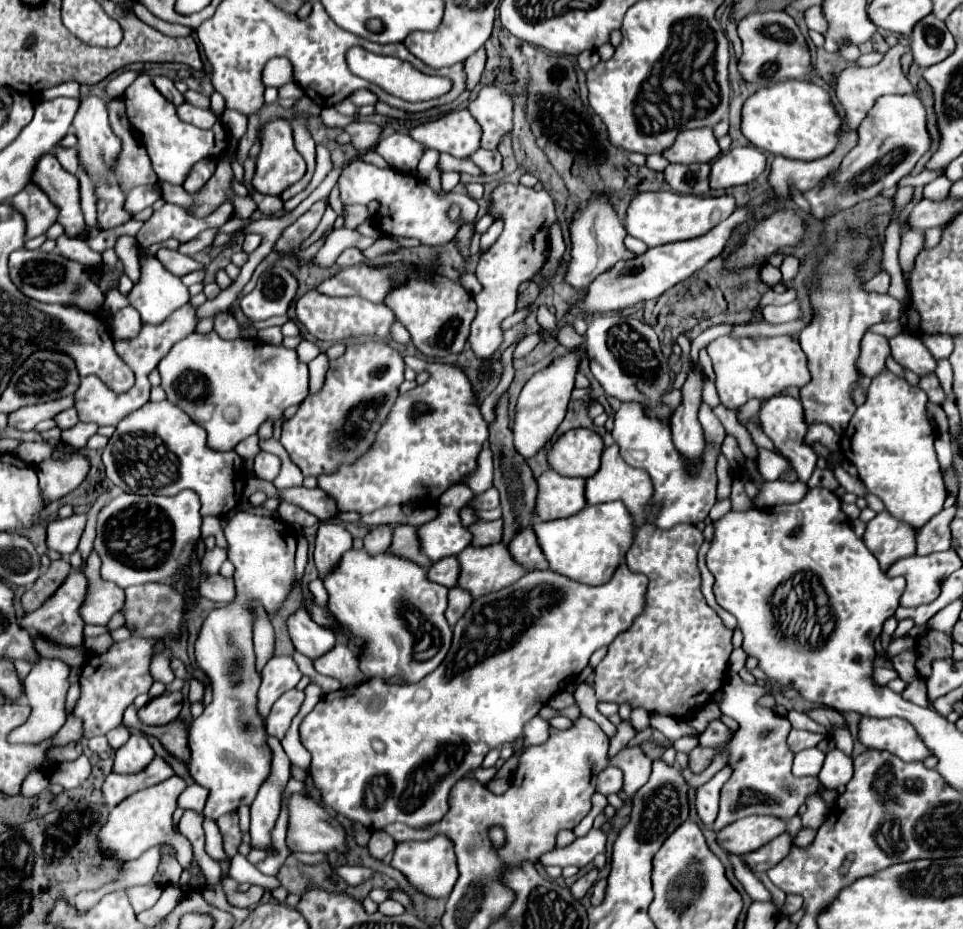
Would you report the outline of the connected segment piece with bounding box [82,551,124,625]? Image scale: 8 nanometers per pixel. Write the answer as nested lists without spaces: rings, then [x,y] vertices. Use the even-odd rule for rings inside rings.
[[[92,551],[86,559],[86,577],[90,579],[90,595],[82,605],[82,619],[88,625],[108,625],[110,617],[124,607],[124,589],[100,577],[100,555]]]

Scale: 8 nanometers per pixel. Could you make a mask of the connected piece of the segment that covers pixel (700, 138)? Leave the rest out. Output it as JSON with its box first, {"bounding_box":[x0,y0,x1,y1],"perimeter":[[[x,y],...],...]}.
{"bounding_box":[664,127,720,163],"perimeter":[[[702,127],[694,131],[680,131],[676,141],[664,149],[664,157],[670,163],[710,163],[720,153],[718,141],[712,127]]]}

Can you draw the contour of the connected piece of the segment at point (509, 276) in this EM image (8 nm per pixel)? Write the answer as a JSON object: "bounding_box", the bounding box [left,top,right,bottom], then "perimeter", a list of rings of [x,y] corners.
{"bounding_box":[468,183,558,363],"perimeter":[[[500,183],[498,187],[494,187],[486,213],[494,219],[502,219],[504,231],[496,245],[480,257],[480,263],[476,267],[476,277],[482,283],[482,291],[474,295],[478,303],[478,315],[472,321],[468,343],[478,359],[490,363],[504,339],[500,323],[516,311],[516,293],[520,283],[532,279],[544,265],[544,251],[550,245],[550,227],[558,223],[558,217],[554,213],[554,201],[548,191],[534,191],[520,183]]]}

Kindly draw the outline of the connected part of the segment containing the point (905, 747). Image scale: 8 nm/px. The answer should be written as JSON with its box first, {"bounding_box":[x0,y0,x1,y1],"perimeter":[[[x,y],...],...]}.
{"bounding_box":[858,717,930,761],"perimeter":[[[860,717],[858,741],[870,749],[886,749],[902,761],[922,761],[930,755],[922,739],[914,735],[914,727],[898,717]]]}

